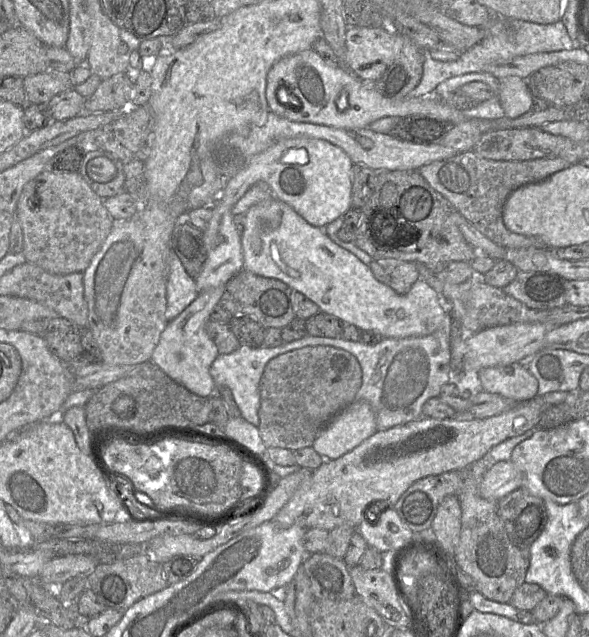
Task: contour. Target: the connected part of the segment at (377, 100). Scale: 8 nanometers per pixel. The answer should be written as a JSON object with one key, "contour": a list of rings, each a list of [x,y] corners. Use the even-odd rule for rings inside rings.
{"contour":[[[312,49],[284,57],[276,62],[269,70],[266,80],[265,94],[270,112],[292,122],[312,123],[340,129],[360,129],[367,128],[373,122],[388,116],[405,117],[417,114],[432,115],[442,120],[450,121],[453,125],[468,119],[473,119],[467,118],[463,111],[444,103],[434,95],[408,98],[403,101],[390,101],[379,94],[372,83],[362,81],[346,68],[341,68],[340,66],[332,67],[326,64]],[[285,88],[299,100],[299,108],[288,107],[288,105],[285,105]]]}

